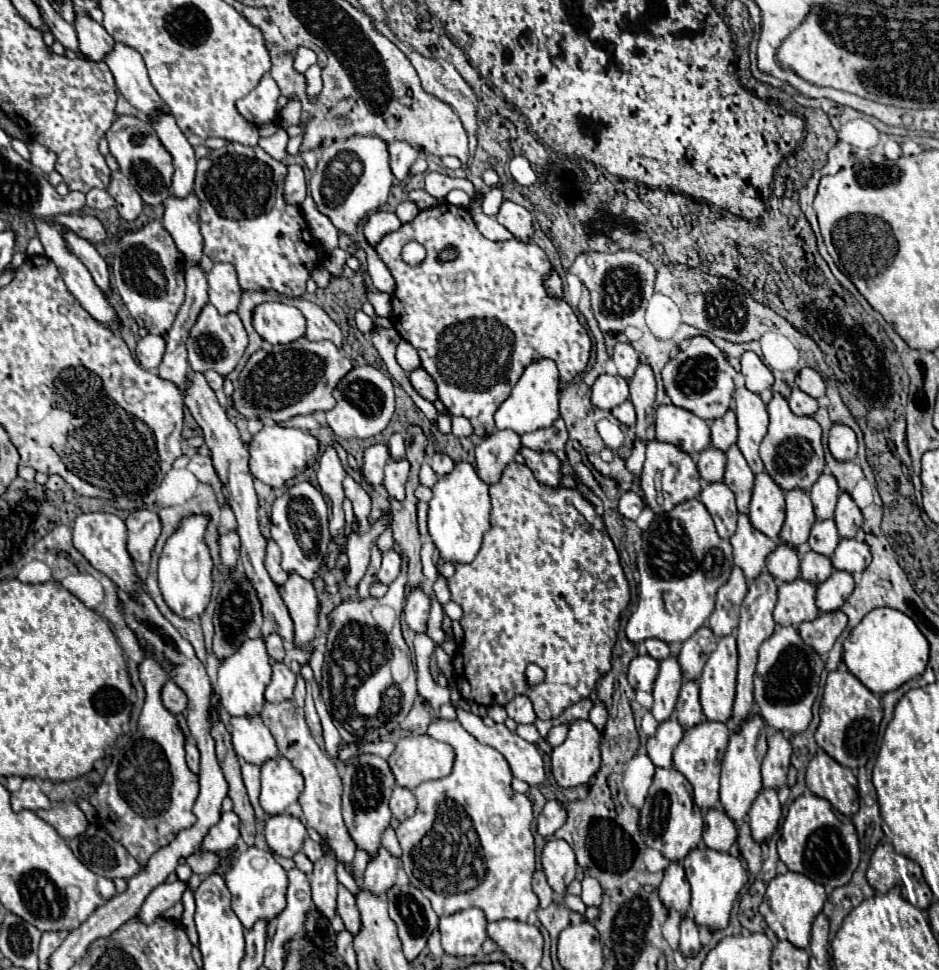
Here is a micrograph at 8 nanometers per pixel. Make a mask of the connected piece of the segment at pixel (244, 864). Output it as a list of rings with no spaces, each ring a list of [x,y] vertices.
[[[245,847],[243,851],[239,851],[223,877],[231,893],[231,909],[245,929],[251,929],[257,921],[269,923],[283,911],[287,893],[287,871],[275,861],[273,853],[257,847]]]

